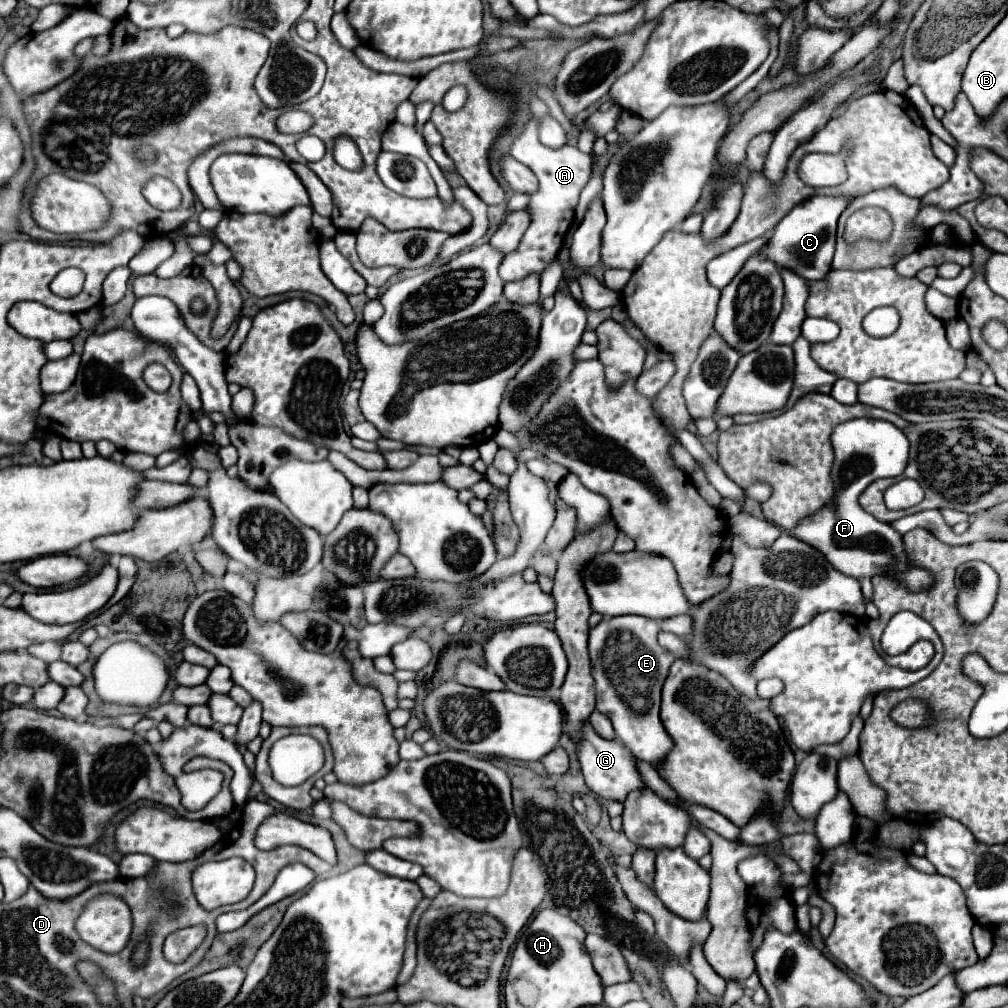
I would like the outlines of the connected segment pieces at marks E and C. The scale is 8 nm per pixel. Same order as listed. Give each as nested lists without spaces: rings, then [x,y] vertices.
[[[644,616],[604,618],[590,630],[592,678],[596,682],[596,710],[606,714],[624,746],[640,760],[658,766],[672,750],[672,738],[660,720],[660,692],[676,656],[656,640],[660,626]]]
[[[814,196],[804,204],[792,208],[780,224],[768,236],[760,254],[772,260],[778,268],[786,268],[802,276],[804,280],[820,280],[830,272],[834,250],[836,250],[836,222],[850,200],[840,200],[834,196]]]

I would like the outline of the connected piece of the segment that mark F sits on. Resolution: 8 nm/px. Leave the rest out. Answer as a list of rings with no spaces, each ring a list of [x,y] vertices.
[[[854,418],[838,424],[830,440],[834,448],[832,480],[836,494],[818,512],[802,518],[792,530],[788,530],[788,534],[820,550],[828,558],[828,562],[846,576],[874,576],[880,570],[888,572],[890,564],[894,564],[892,570],[900,572],[896,574],[898,580],[902,580],[910,590],[928,588],[932,584],[932,576],[922,568],[908,568],[902,548],[902,536],[892,530],[890,524],[872,518],[872,514],[868,514],[858,502],[858,496],[874,480],[902,476],[908,464],[908,438],[892,422],[874,418]]]

